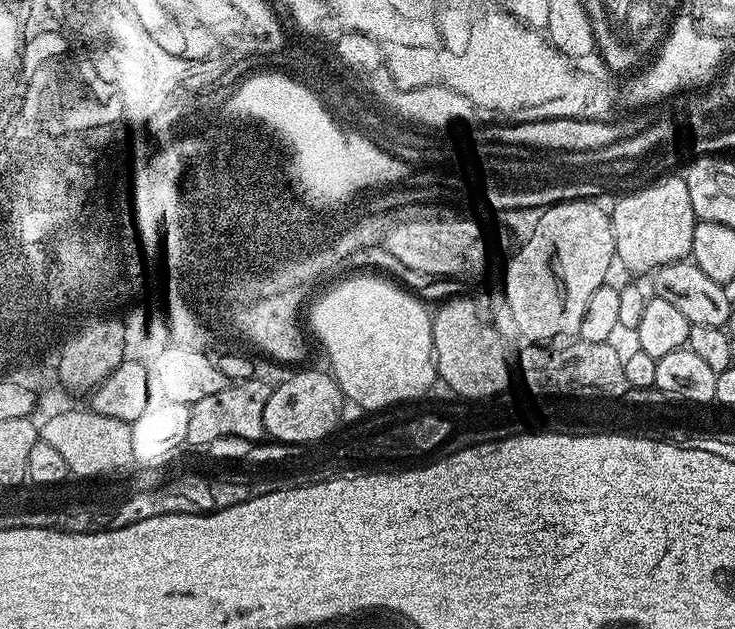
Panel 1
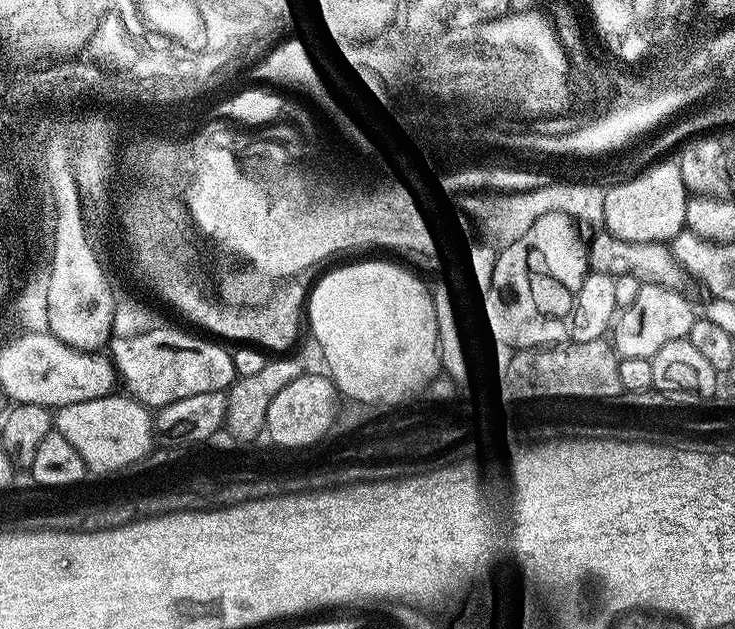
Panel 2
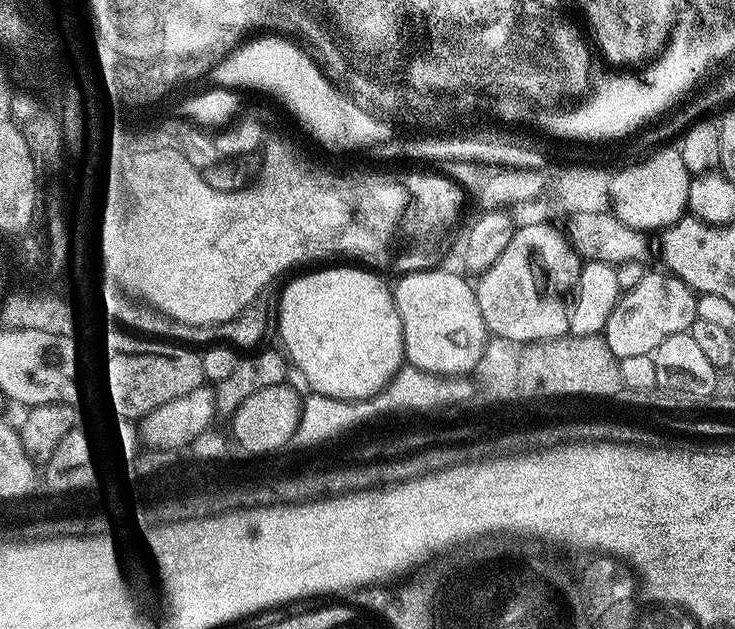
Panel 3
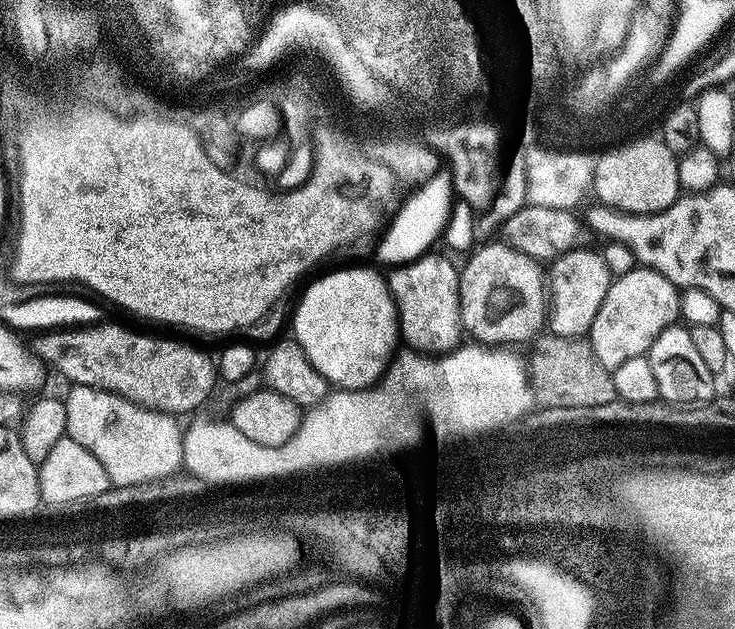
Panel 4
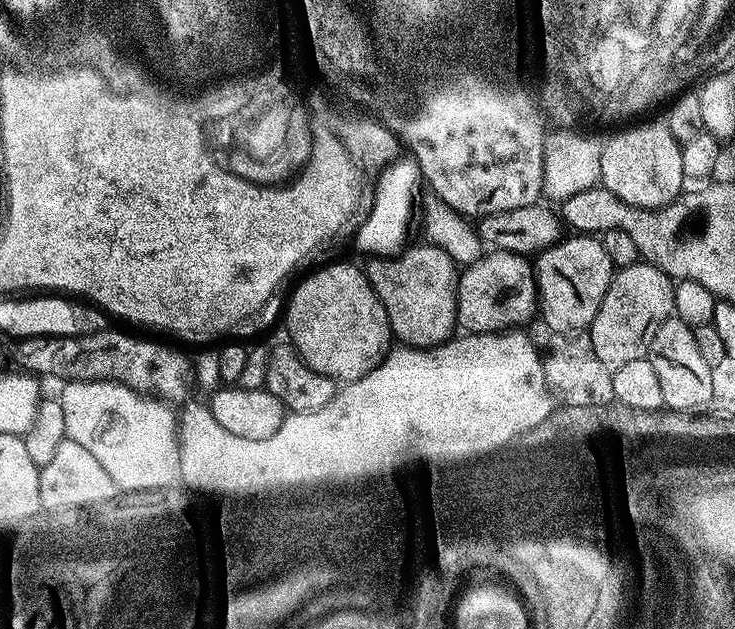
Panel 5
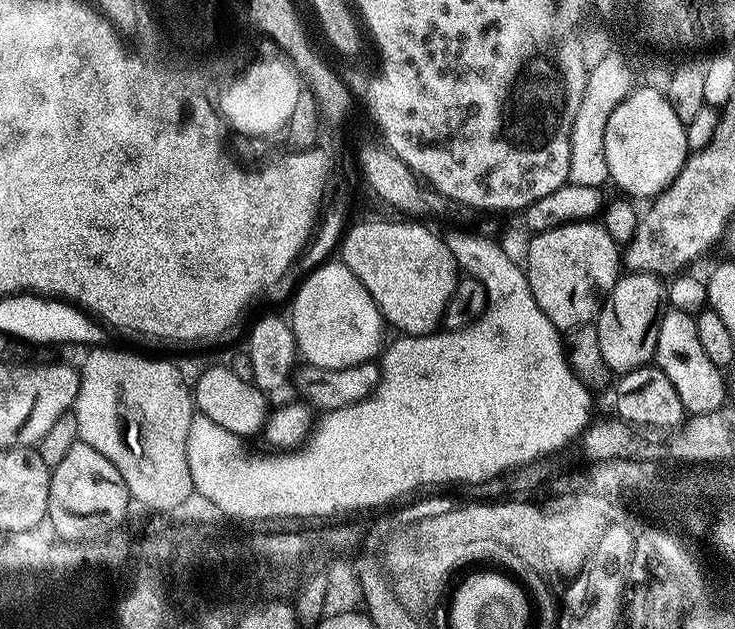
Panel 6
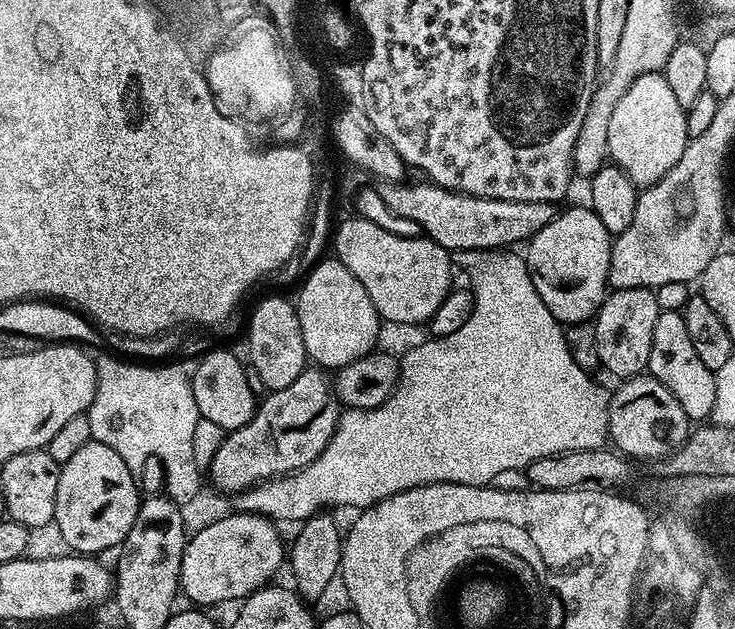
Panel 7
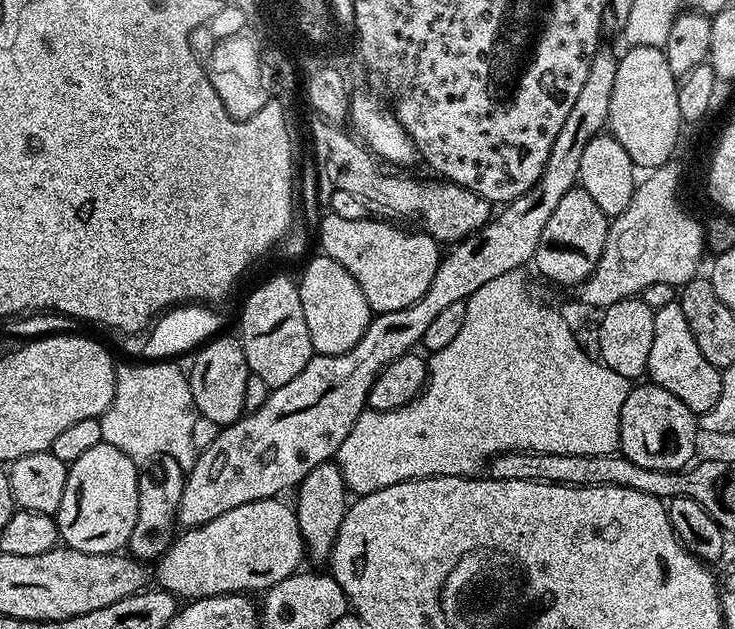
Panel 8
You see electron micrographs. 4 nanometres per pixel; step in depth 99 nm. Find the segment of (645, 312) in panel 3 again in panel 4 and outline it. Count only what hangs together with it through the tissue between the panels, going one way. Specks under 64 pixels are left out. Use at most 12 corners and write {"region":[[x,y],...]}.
{"region":[[653,268],[615,277],[590,343],[609,370],[681,319]]}

